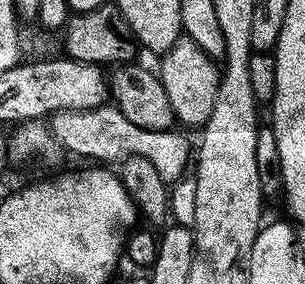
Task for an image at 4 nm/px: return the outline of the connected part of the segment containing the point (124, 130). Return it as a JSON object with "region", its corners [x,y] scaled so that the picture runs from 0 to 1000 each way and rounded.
{"region":[[[367,363],[325,370],[315,384],[174,398],[164,415],[164,451],[174,489],[200,528],[226,525],[230,535],[252,539],[262,553],[305,553],[315,563],[305,570],[315,574],[367,574],[354,567],[390,574],[410,567],[416,553],[462,553],[505,585],[518,616],[531,616],[544,644],[574,644],[600,627],[620,606],[623,570],[636,553],[633,514],[616,514],[613,489],[597,472],[577,468],[574,451],[544,461],[479,461],[479,447],[452,447],[443,433],[426,433],[426,419],[413,419],[413,405],[400,405],[400,391]]]}

